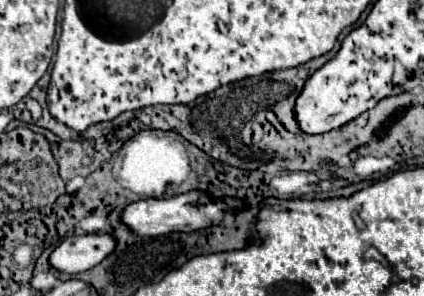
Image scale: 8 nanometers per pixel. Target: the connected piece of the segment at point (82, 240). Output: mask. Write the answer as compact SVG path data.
M73 235L65 237L49 255L53 269L61 273L83 273L99 265L115 249L115 239L111 235Z

